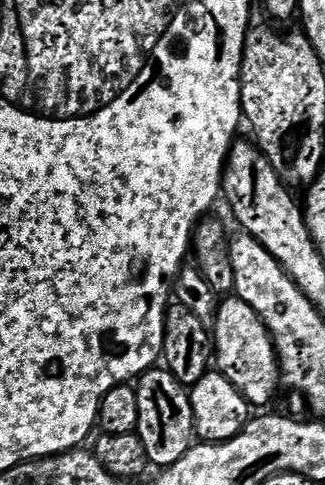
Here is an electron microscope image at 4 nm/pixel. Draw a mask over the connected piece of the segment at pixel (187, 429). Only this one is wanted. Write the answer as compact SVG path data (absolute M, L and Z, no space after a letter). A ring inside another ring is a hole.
M154 367L142 373L135 385L137 394L137 425L135 432L146 449L148 464L168 467L179 463L185 452L195 444L195 430L190 390L177 381L165 367Z

